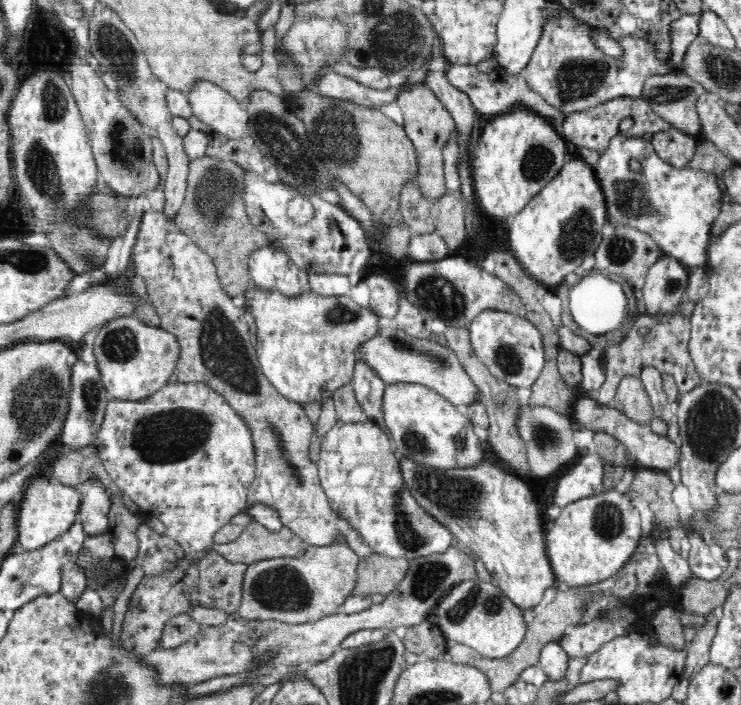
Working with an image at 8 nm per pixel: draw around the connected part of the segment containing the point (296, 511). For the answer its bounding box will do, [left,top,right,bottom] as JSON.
[132,210,373,560]

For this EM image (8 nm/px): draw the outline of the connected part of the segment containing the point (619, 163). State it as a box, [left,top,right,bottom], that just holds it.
[593,133,723,270]

